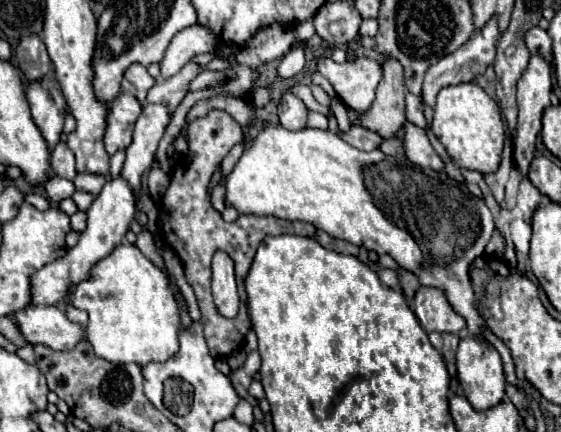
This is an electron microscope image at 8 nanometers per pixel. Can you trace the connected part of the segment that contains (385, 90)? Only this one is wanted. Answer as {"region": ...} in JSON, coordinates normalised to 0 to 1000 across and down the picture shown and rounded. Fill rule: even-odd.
{"region":[[[688,134],[681,157],[684,157],[684,181],[670,204],[670,231],[663,236],[656,259],[642,264],[642,292],[692,324],[724,282],[720,269],[724,204],[720,204],[717,153],[706,139]]]}

